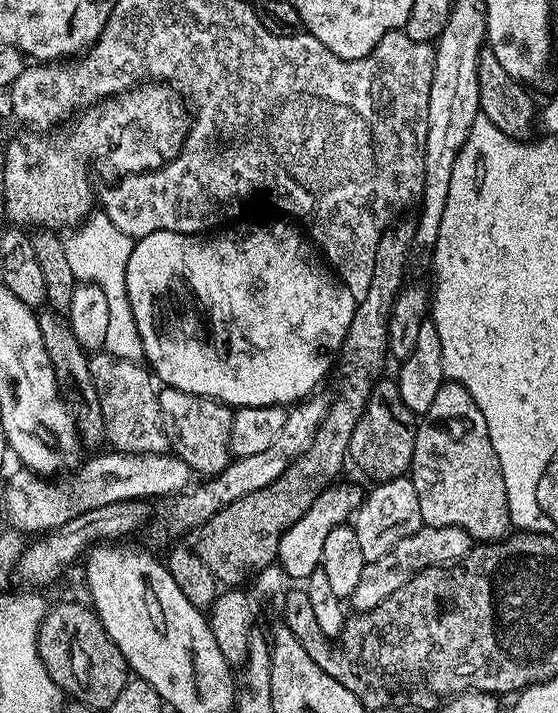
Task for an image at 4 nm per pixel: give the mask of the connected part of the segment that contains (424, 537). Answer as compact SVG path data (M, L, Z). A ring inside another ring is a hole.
M421 526L414 534L402 538L398 546L394 546L382 558L369 560L362 570L362 578L358 581L358 586L354 586L354 594L350 598L357 613L369 612L378 602L390 598L394 590L406 586L414 574L418 574L427 568L439 568L441 566L451 566L457 564L464 556L467 556L474 547L471 536L466 534L466 530L455 528L454 526L442 526L441 528L429 528Z

